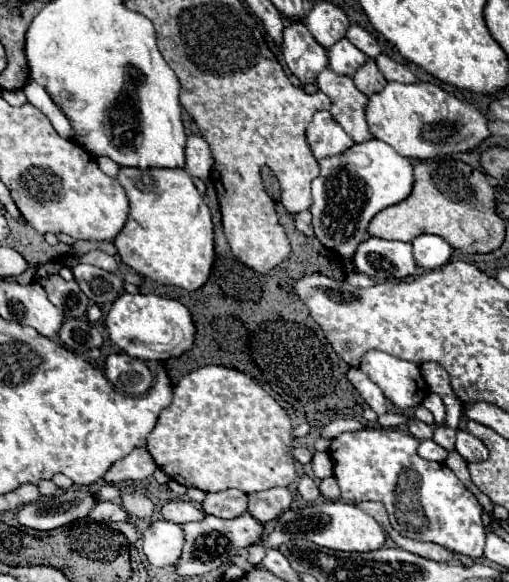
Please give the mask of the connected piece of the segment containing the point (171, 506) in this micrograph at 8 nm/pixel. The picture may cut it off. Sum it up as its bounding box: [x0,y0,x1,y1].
[162,499,204,523]

